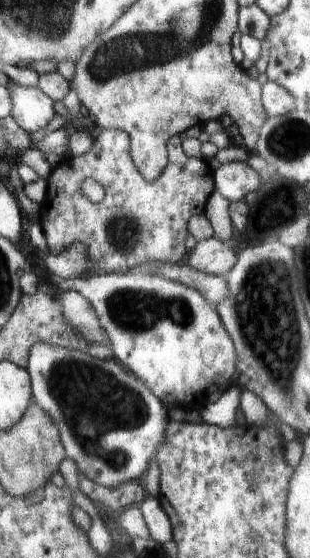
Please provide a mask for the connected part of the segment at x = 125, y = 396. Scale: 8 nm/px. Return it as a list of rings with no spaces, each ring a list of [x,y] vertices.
[[[40,342],[32,347],[25,368],[33,377],[36,405],[45,409],[58,426],[65,457],[73,459],[90,481],[102,487],[115,488],[124,481],[138,480],[148,469],[158,447],[167,439],[168,415],[157,395],[142,380],[138,381],[132,372],[124,371],[124,366],[116,359],[102,361],[94,359],[96,355]]]

